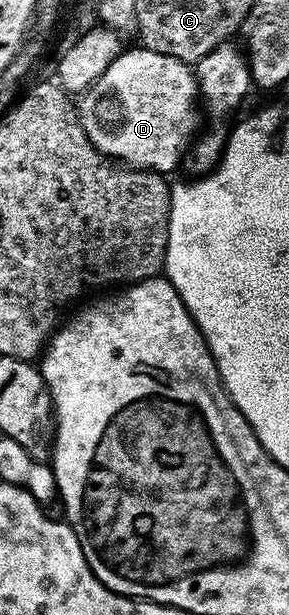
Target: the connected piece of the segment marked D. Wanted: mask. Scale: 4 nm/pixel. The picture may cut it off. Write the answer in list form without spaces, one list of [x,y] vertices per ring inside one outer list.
[[[135,45],[131,51],[123,50],[110,63],[99,79],[79,96],[76,105],[82,116],[82,128],[94,147],[103,155],[136,167],[139,171],[170,173],[173,167],[179,166],[184,149],[189,148],[199,130],[199,99],[198,84],[191,64]]]

